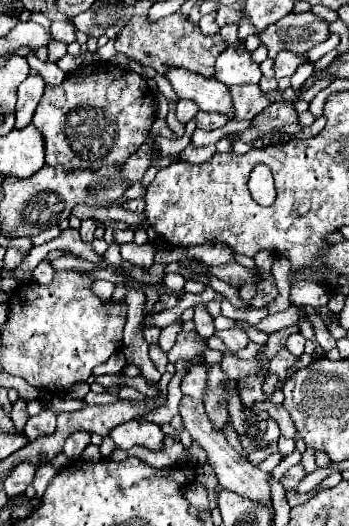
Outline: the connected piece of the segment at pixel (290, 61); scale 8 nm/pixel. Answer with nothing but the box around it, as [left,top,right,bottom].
[273,50,307,80]

